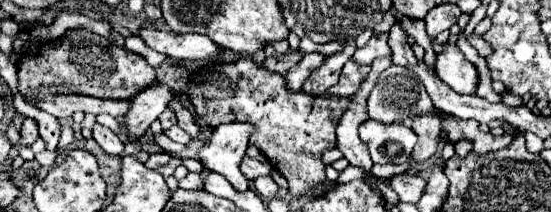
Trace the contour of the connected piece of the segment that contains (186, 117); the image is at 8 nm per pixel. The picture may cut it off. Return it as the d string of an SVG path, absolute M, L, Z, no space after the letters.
M173 99L173 103L169 105L171 109L175 109L175 113L177 113L177 123L179 123L179 127L181 129L185 129L189 135L191 135L191 139L197 139L201 133L203 133L203 129L201 129L201 125L195 121L195 117L179 103L179 99Z

